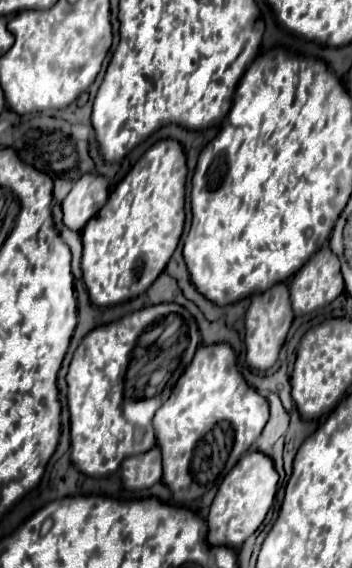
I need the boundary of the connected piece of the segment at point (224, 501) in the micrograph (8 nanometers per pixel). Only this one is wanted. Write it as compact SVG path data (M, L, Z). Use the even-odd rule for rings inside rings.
M245 453L237 465L225 475L225 479L219 485L219 491L211 503L207 525L209 525L209 543L225 545L225 547L241 547L243 541L263 523L267 511L273 505L275 493L277 493L279 475L273 467L273 461L261 453Z

